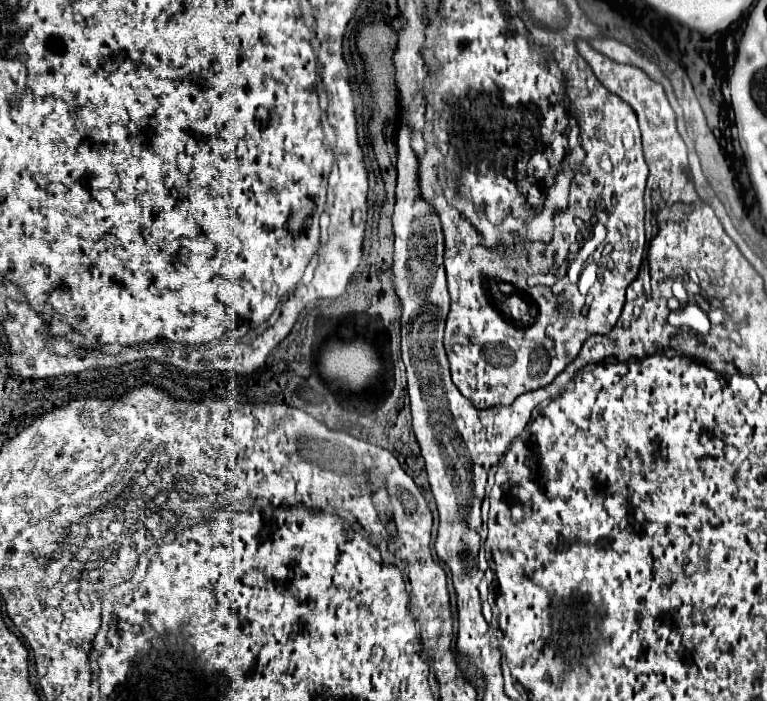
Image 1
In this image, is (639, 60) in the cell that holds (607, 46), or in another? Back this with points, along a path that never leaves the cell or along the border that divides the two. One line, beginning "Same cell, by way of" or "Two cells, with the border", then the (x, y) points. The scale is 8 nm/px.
Same cell, by way of (623, 50)

